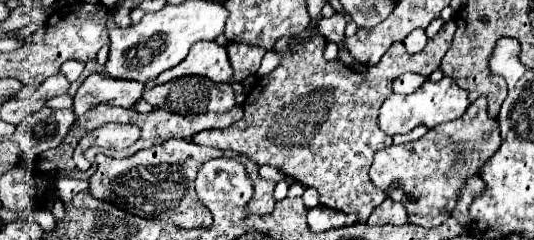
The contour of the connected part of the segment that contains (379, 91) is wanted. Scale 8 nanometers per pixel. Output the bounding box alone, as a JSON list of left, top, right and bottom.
[191,21,455,223]

